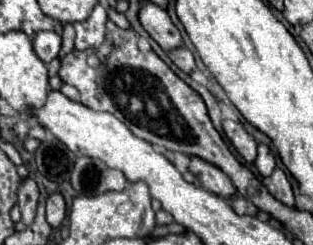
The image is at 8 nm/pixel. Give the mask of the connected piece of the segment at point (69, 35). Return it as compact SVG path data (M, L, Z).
M65 24L61 36L63 36L63 48L61 48L59 58L63 58L65 54L69 54L69 52L73 50L73 40L75 40L75 30L73 30L73 26L71 26L71 24Z

